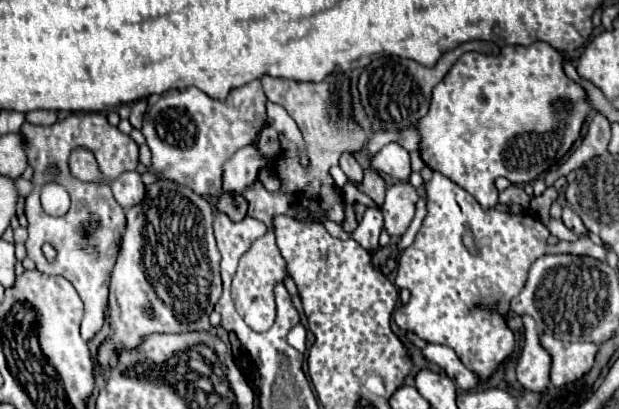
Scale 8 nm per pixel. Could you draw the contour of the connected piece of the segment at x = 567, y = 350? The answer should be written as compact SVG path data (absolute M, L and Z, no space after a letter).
M540 333L540 343L552 357L550 381L554 387L562 387L566 383L582 379L594 365L594 357L598 353L598 347L594 343L564 345L562 341L552 339L550 335L544 333Z

